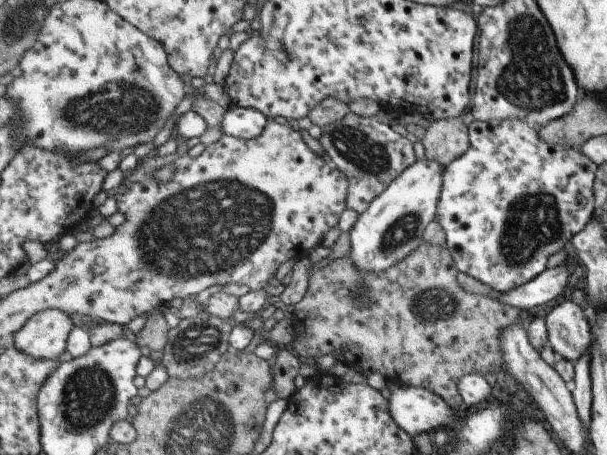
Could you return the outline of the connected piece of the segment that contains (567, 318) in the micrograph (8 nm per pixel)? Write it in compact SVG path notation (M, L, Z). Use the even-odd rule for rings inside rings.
M566 300L554 306L545 316L547 344L562 360L574 362L588 352L591 325L587 313L574 302Z

